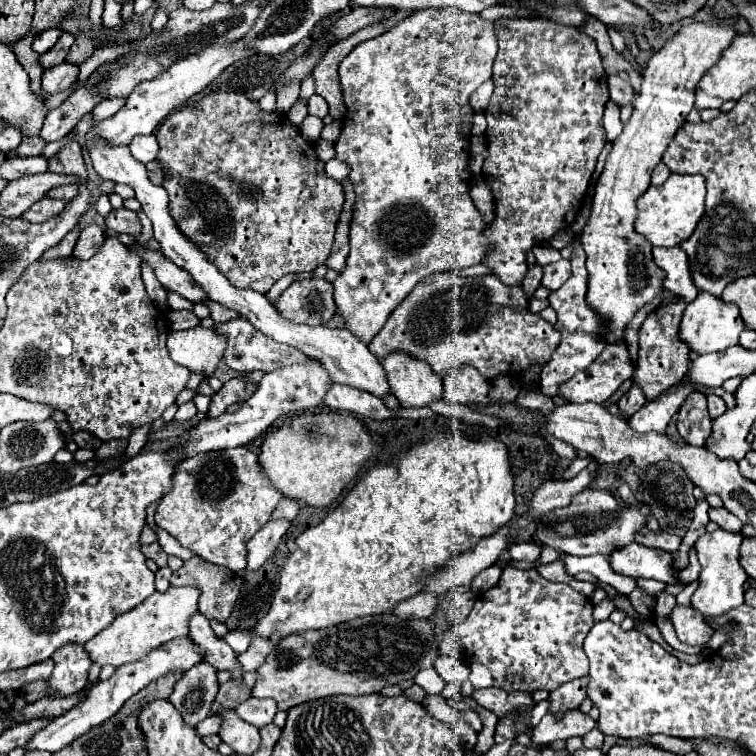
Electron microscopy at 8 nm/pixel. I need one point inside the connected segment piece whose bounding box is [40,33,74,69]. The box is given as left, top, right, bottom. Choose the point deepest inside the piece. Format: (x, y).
(57, 54)

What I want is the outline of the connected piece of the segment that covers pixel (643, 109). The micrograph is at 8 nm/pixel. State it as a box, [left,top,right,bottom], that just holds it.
[580,19,736,343]

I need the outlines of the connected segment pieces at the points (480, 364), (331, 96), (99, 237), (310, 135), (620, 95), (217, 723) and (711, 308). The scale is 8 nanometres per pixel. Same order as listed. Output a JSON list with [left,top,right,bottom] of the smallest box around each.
[[368,273,560,379],[312,9,412,119],[74,225,104,259],[298,117,322,143],[608,75,634,105],[196,715,222,737],[680,291,744,353]]

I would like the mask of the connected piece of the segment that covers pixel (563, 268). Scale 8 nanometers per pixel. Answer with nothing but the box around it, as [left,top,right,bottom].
[542,259,570,291]

